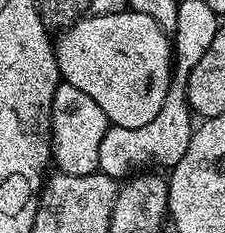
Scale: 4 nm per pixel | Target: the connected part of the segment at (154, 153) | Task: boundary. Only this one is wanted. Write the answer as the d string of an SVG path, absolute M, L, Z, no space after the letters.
M171 70L168 93L165 94L164 104L161 105L156 117L138 129L126 129L123 126L112 125L106 131L100 143L99 171L116 181L129 178L132 174L141 172L150 164L164 165L173 169L188 151L194 128L194 114L187 101L187 83L191 73L182 75L182 83L178 83L178 72Z

